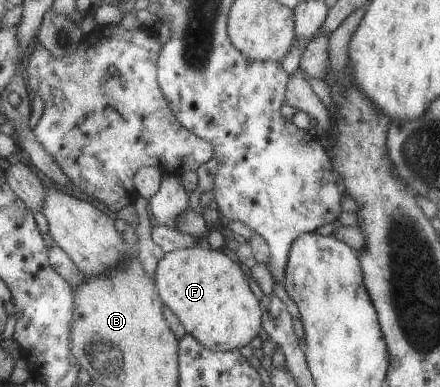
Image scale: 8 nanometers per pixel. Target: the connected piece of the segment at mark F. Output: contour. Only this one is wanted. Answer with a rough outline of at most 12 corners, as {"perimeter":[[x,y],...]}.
{"perimeter":[[204,242],[164,253],[153,281],[210,351],[251,342],[259,300]]}

